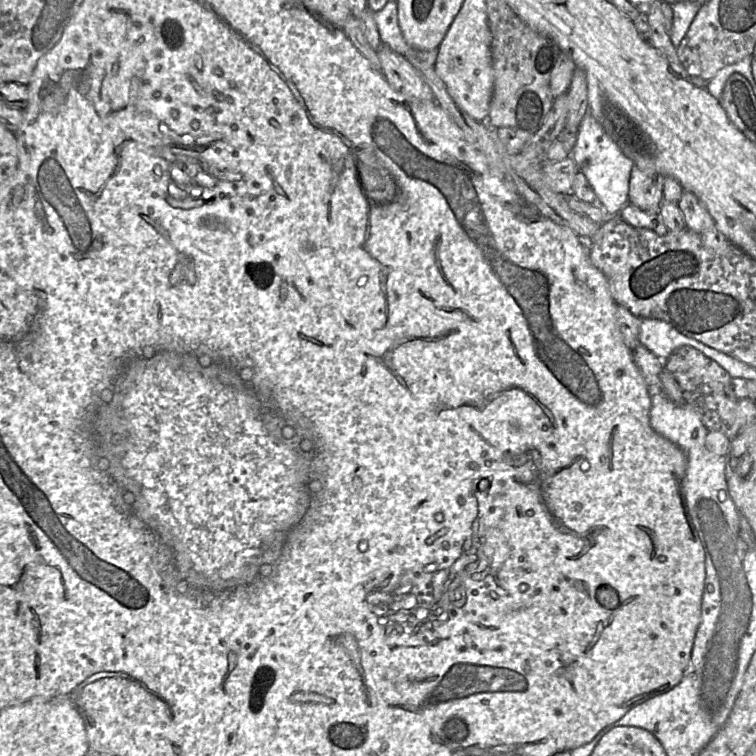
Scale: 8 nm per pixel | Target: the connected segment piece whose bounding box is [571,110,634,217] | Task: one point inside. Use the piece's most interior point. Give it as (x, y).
(597, 156)

